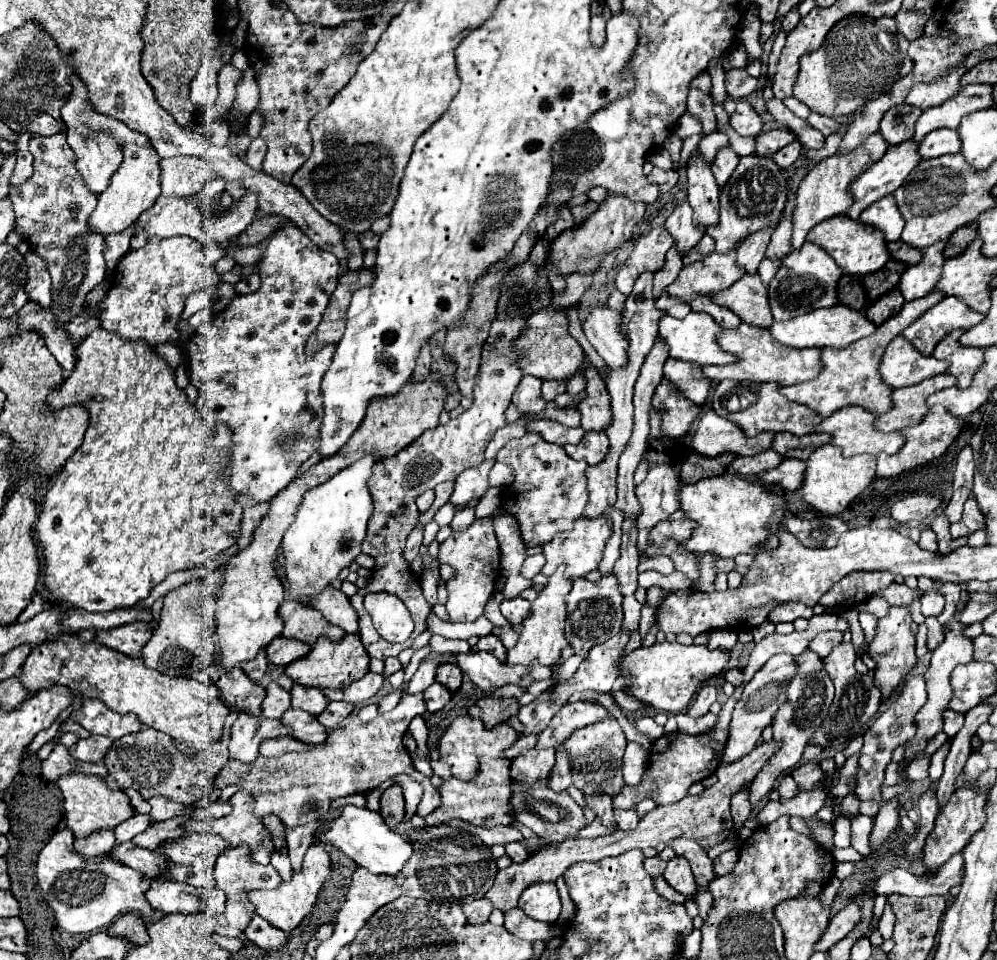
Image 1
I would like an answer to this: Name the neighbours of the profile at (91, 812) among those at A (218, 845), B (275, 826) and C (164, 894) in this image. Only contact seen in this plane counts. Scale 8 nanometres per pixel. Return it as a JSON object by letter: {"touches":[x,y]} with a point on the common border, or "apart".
{"A":"apart","B":"apart","C":"apart"}

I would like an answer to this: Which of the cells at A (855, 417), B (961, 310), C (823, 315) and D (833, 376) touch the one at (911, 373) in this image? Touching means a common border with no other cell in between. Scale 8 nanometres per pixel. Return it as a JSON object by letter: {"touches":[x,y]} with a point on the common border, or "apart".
{"A":"apart","B":{"touches":[915,347]},"C":"apart","D":{"touches":[880,363]}}

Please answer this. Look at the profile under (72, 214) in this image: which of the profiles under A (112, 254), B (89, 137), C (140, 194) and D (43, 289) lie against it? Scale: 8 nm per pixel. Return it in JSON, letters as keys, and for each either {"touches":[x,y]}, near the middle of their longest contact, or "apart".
{"A":{"touches":[102,254]},"B":{"touches":[76,167]},"C":{"touches":[88,219]},"D":{"touches":[48,274]}}

